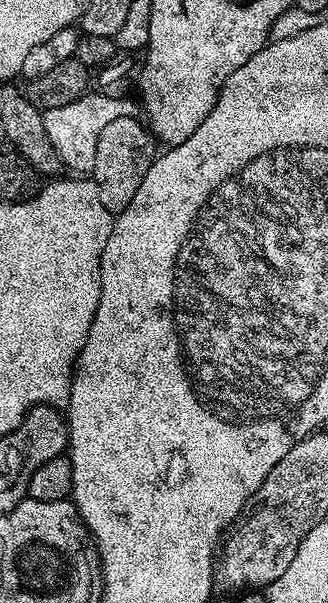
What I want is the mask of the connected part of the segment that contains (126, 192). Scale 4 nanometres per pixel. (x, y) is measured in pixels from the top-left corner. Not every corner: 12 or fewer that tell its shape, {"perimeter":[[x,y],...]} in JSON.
{"perimeter":[[116,117],[96,141],[92,178],[104,209],[136,197],[156,140]]}

